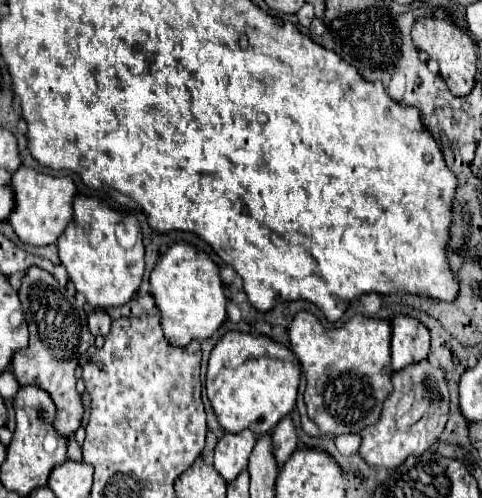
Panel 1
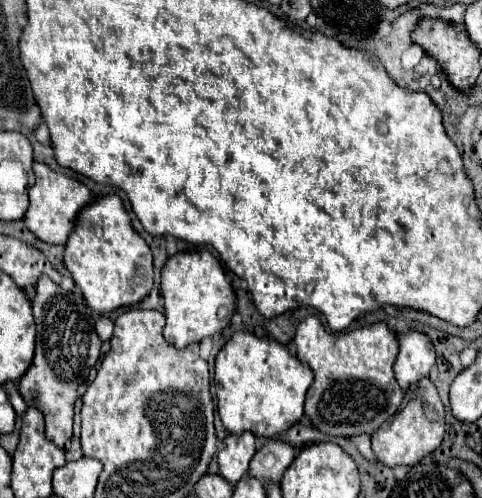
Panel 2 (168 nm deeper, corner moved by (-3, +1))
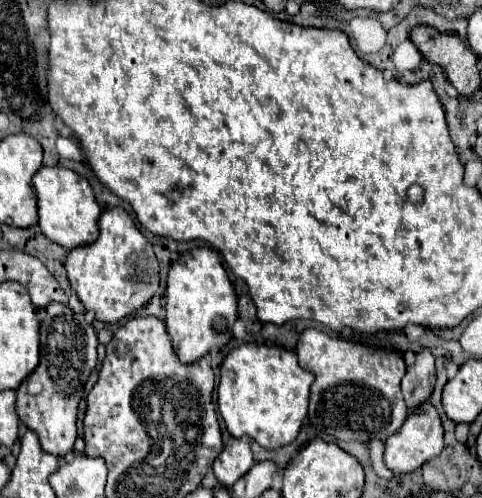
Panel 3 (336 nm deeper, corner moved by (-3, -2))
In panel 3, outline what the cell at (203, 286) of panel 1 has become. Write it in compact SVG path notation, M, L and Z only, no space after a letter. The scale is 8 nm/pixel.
M208 247L192 249L180 255L180 259L172 263L170 267L168 287L166 287L166 329L168 329L168 335L172 339L172 349L176 351L178 359L182 363L194 363L196 359L208 355L210 351L224 347L232 339L232 325L236 319L238 319L236 293L220 261L220 255Z

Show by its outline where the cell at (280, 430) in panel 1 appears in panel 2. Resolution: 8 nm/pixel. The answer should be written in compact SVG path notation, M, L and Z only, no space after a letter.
M268 440L252 458L248 474L258 480L280 482L284 470L294 460L294 446L284 440Z

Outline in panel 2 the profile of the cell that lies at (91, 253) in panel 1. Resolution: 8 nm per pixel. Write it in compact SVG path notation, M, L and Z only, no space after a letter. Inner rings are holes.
M104 196L90 202L80 212L80 224L70 234L64 248L64 264L72 274L76 286L82 290L86 304L98 312L110 312L120 306L130 306L140 302L152 290L152 252L144 238L132 228L128 210L124 202L116 196ZM98 224L104 230L102 240L88 234L88 226Z

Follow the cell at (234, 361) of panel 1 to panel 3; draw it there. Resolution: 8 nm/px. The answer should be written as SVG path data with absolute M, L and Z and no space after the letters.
M244 343L232 349L224 363L218 385L218 409L232 437L250 437L264 449L292 443L308 411L314 375L298 365L296 353L284 347Z

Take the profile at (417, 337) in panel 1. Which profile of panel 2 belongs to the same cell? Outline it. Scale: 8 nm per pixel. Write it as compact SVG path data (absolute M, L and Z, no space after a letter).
M408 330L404 334L398 334L398 358L394 364L394 374L402 390L406 390L416 380L422 380L428 376L430 368L434 366L436 352L432 340L418 330Z

